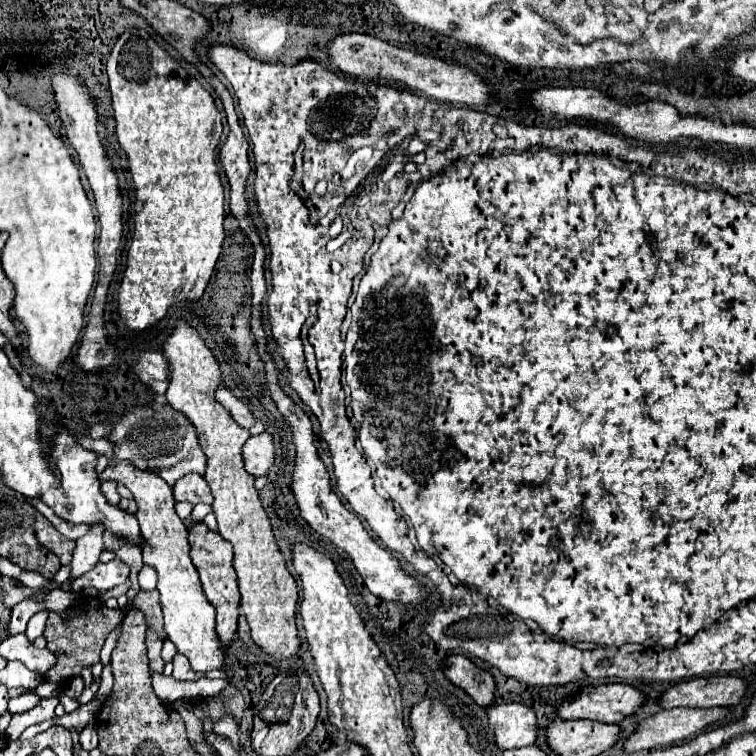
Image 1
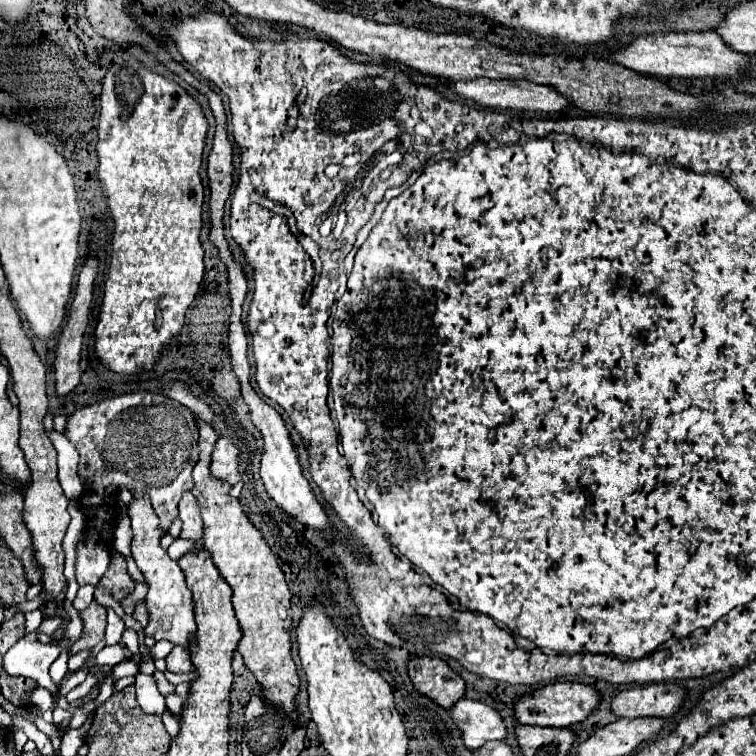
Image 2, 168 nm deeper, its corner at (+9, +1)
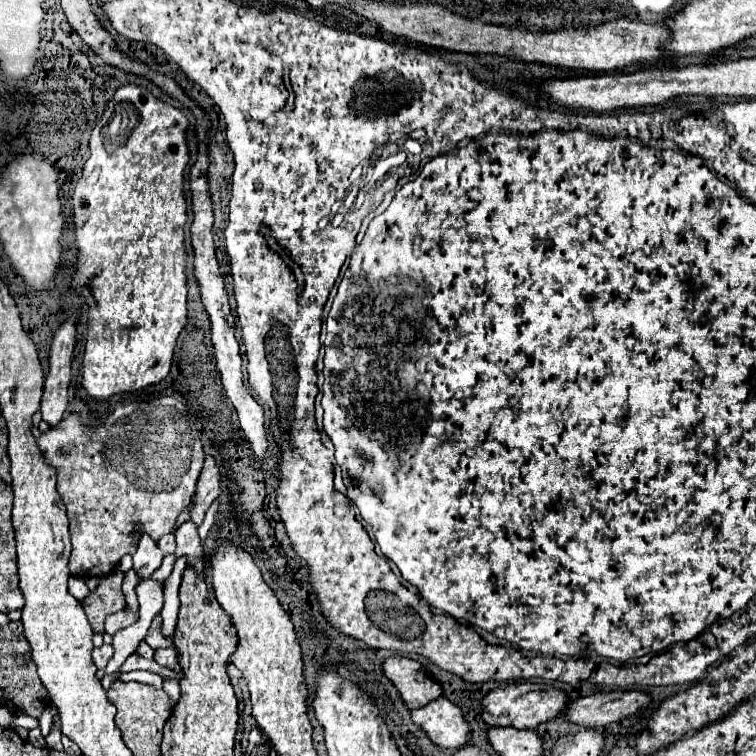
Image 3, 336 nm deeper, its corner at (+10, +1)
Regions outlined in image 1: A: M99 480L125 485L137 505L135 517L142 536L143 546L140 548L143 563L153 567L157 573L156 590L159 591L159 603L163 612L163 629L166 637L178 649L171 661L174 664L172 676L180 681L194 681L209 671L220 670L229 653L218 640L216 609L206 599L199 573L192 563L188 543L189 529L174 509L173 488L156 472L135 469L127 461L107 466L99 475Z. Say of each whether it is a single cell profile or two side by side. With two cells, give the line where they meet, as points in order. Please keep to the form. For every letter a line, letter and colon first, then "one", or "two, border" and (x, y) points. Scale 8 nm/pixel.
A: two, border (178, 652), (186, 658), (193, 670), (203, 673)

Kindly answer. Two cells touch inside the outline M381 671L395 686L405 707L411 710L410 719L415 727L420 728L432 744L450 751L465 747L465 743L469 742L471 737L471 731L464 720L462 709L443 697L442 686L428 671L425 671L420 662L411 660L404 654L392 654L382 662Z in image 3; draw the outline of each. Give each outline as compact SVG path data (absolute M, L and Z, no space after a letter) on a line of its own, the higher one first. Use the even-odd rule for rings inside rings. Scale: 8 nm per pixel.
M392 654L381 664L384 676L392 682L405 707L423 708L428 702L443 697L443 688L422 667L420 662L405 655Z
M445 697L432 700L423 708L411 710L410 719L432 744L445 750L454 751L465 747L471 737L462 709Z

